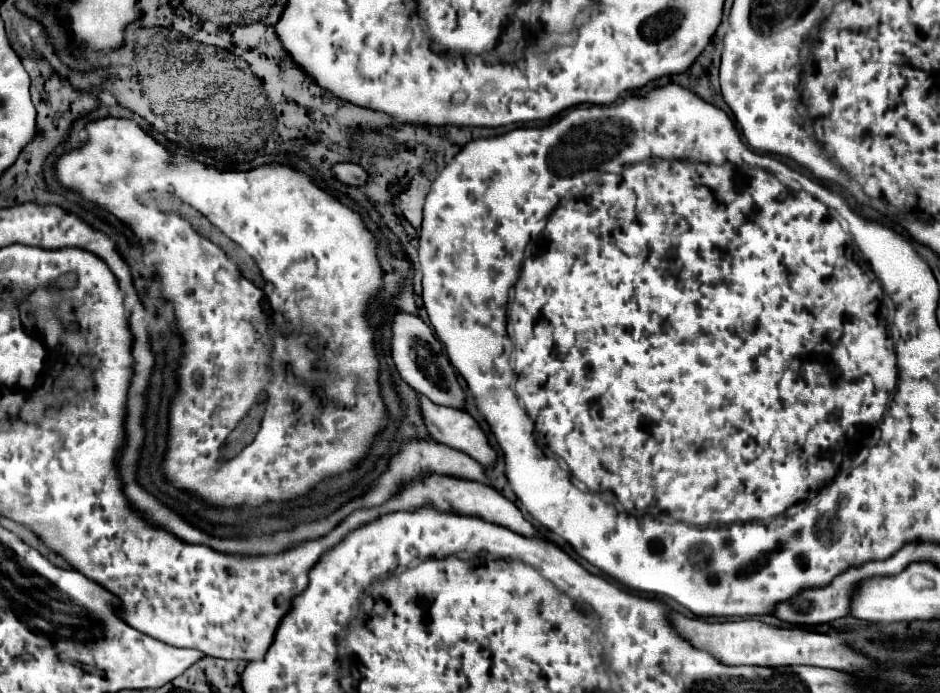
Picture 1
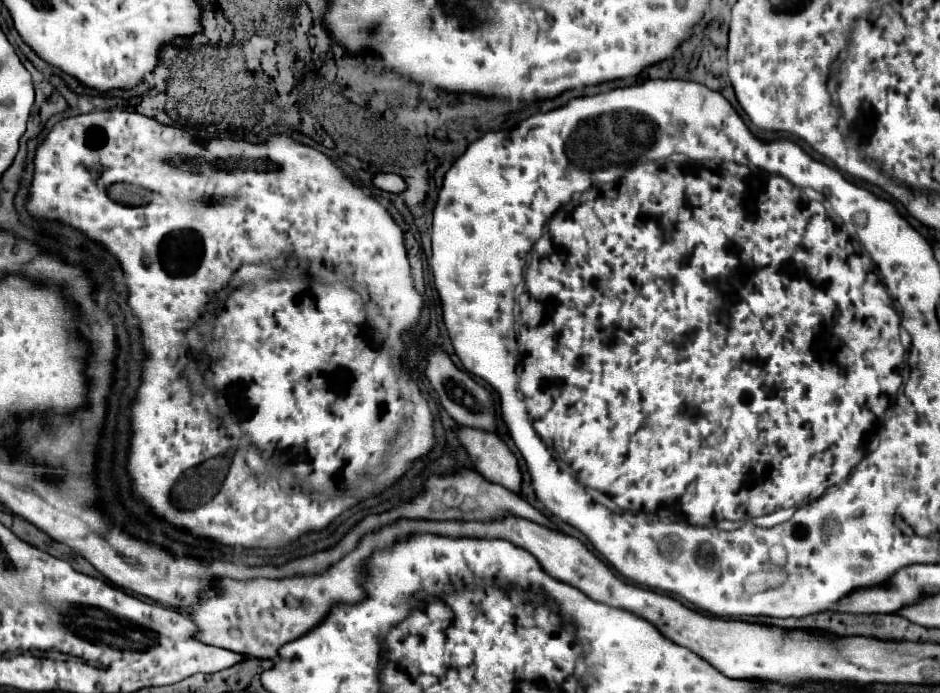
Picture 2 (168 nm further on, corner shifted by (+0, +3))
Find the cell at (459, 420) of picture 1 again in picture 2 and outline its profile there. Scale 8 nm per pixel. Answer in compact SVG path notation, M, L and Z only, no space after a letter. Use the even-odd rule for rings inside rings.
M461 428L459 440L465 446L467 454L471 456L477 472L485 480L501 484L503 488L515 494L521 494L523 478L517 466L517 458L503 440L499 440L491 432L471 428Z

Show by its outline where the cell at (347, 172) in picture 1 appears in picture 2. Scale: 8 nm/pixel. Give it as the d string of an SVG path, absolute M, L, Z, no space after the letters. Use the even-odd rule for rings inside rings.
M377 174L373 182L375 182L377 188L381 188L385 192L393 192L393 194L401 194L401 192L407 190L405 180L397 174Z

